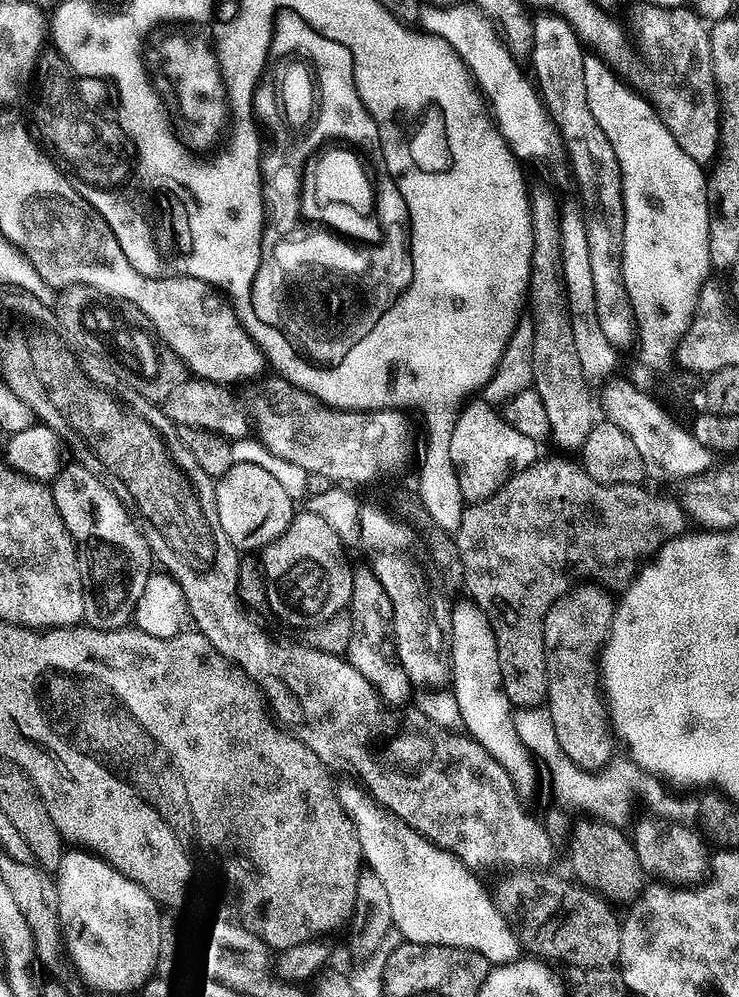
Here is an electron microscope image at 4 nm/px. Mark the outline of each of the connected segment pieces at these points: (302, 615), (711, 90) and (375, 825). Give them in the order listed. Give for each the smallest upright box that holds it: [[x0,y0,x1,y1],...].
[[259,510,353,630],[634,6,721,162],[336,783,521,966]]

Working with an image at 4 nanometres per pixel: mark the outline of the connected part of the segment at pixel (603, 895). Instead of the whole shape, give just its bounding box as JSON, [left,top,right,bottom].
[567,820,642,905]

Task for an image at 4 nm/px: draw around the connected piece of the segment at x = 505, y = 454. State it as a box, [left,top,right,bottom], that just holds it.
[446,398,530,502]

